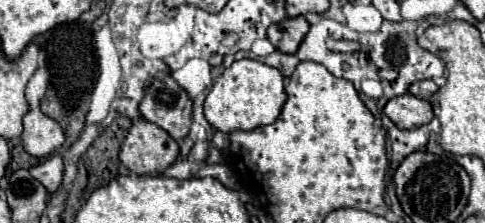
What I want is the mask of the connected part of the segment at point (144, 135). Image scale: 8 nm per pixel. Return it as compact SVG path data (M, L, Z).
M138 119L120 149L120 161L136 175L162 175L176 159L178 143L158 125Z

